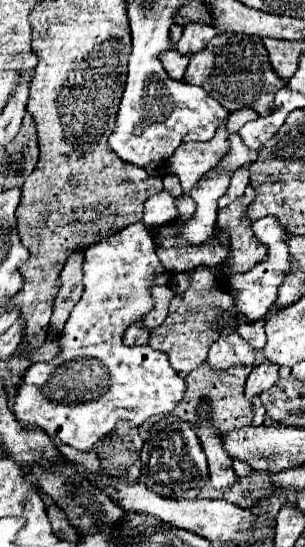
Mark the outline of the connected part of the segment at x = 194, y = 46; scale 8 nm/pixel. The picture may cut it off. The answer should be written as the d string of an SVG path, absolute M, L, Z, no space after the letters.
M188 24L188 26L184 26L184 34L182 34L180 42L176 44L176 50L180 54L196 54L196 52L202 52L206 48L206 44L216 34L218 34L218 30L214 26Z

